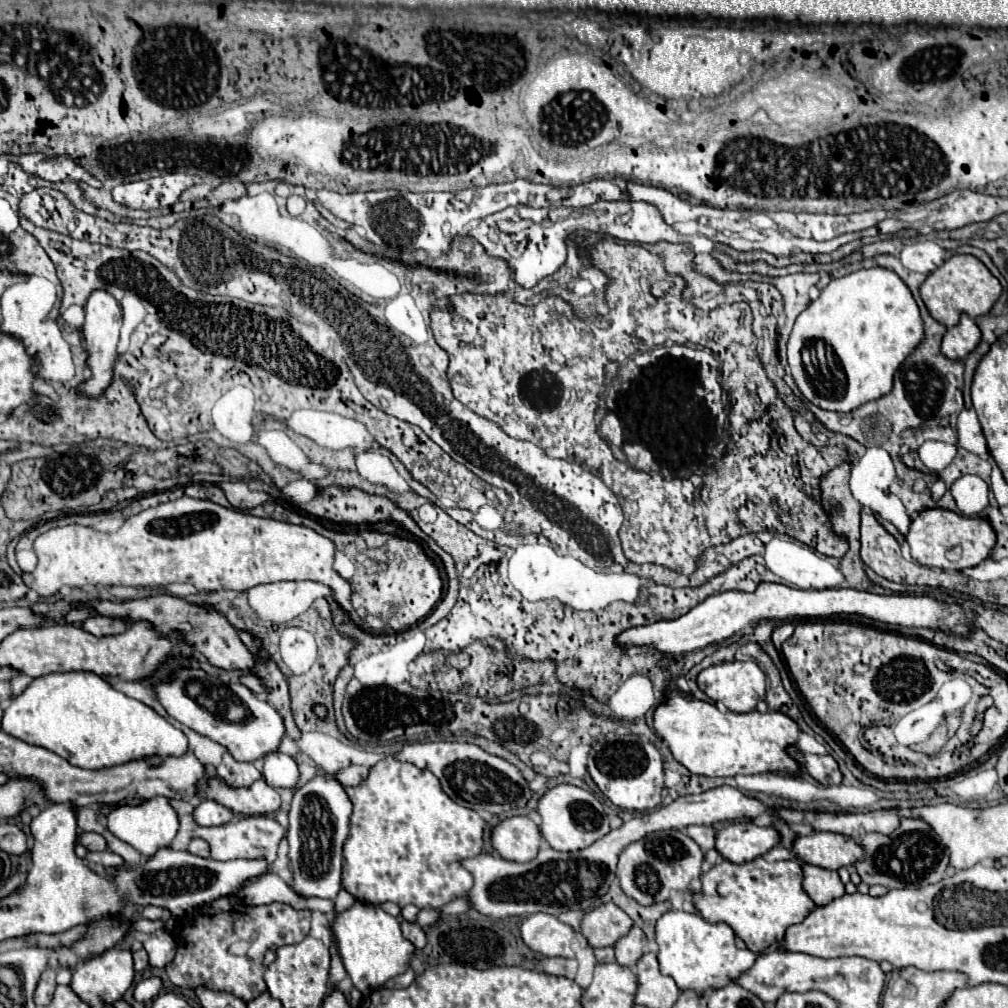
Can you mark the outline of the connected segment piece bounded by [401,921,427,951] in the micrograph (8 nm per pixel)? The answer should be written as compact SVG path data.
M403 921L401 923L401 927L403 927L403 937L409 941L409 943L413 943L413 947L415 947L415 951L421 951L423 947L425 947L425 933L423 933L423 929L419 927L419 925L415 925L415 923L407 923L407 921Z

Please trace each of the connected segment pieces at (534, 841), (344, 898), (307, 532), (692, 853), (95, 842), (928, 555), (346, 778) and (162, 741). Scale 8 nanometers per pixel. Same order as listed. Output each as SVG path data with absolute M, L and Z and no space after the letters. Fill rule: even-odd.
M523 815L499 821L491 831L493 849L509 861L529 861L541 847L539 827Z
M341 889L339 895L337 895L337 899L335 899L335 911L345 911L345 909L349 909L353 903L355 903L355 897L349 895L345 889Z
M181 497L129 517L115 533L99 533L83 525L49 529L35 539L39 565L33 573L23 573L29 589L41 597L55 595L63 585L125 585L125 587L165 587L171 583L191 583L199 591L247 591L263 583L311 579L331 587L333 599L349 615L353 625L361 625L347 601L347 581L333 571L335 545L303 525L275 519L261 519L237 509L225 509L213 501Z
M677 829L649 833L647 837L627 845L617 861L617 877L621 889L641 905L661 903L669 899L673 889L689 891L689 883L699 879L699 869L703 863L703 851L699 845L685 833Z
M79 831L77 843L85 845L89 851L105 851L107 849L107 839L103 835L99 835L99 833L83 833L83 831Z
M925 509L921 511L921 515L915 515L905 539L917 563L925 567L957 569L957 571L979 565L989 557L991 549L995 547L995 533L985 519L965 517L945 509Z
M353 765L353 767L345 767L345 769L341 769L336 775L341 783L351 785L351 787L357 787L357 785L361 785L361 783L369 777L369 769L367 769L367 767Z
M51 673L11 699L3 715L3 731L37 747L45 747L83 769L107 769L149 755L181 757L187 753L187 737L167 719L137 699L115 691L99 675Z

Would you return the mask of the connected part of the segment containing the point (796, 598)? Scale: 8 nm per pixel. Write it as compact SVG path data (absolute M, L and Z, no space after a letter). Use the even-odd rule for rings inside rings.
M761 583L753 595L745 595L741 591L725 591L719 595L711 595L701 601L693 611L675 621L657 621L645 627L631 627L623 631L617 639L621 645L651 645L663 653L689 653L697 649L705 649L707 645L717 645L745 629L747 623L755 619L789 619L789 617L827 617L835 613L845 615L863 615L873 621L905 625L905 627L931 627L937 629L937 623L949 625L959 635L969 635L973 629L973 613L961 605L945 605L931 597L921 595L875 595L867 591L855 589L825 589L825 591L803 591L777 583Z

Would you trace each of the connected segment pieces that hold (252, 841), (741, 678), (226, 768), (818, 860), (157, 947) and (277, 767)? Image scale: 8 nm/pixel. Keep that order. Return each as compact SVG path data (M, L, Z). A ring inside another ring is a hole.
M257 815L257 817L241 817L233 823L225 823L219 827L195 827L195 837L205 839L211 845L211 857L217 861L227 859L261 859L265 857L271 865L277 857L277 847L281 839L285 837L285 829L269 815Z
M731 661L731 663L711 665L699 673L697 685L709 699L713 699L715 703L723 703L733 713L753 711L757 701L765 697L765 673L753 661L747 661L747 663Z
M225 753L219 767L217 767L217 775L229 785L229 787L249 787L253 781L261 779L259 769L253 763L241 763L235 761L231 753Z
M823 831L797 837L791 845L791 853L799 861L825 869L849 867L863 855L861 845L855 839L847 835L823 833Z
M161 931L159 935L153 935L149 937L145 943L143 943L143 949L147 951L149 955L149 965L151 967L165 967L173 955L177 953L177 941L171 933L167 931Z
M267 753L263 757L263 777L271 787L291 787L299 779L297 763L285 753Z

